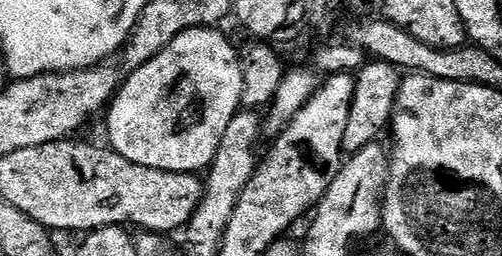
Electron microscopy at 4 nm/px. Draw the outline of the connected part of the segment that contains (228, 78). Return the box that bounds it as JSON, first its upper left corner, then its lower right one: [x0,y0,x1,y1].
[109,27,244,175]

